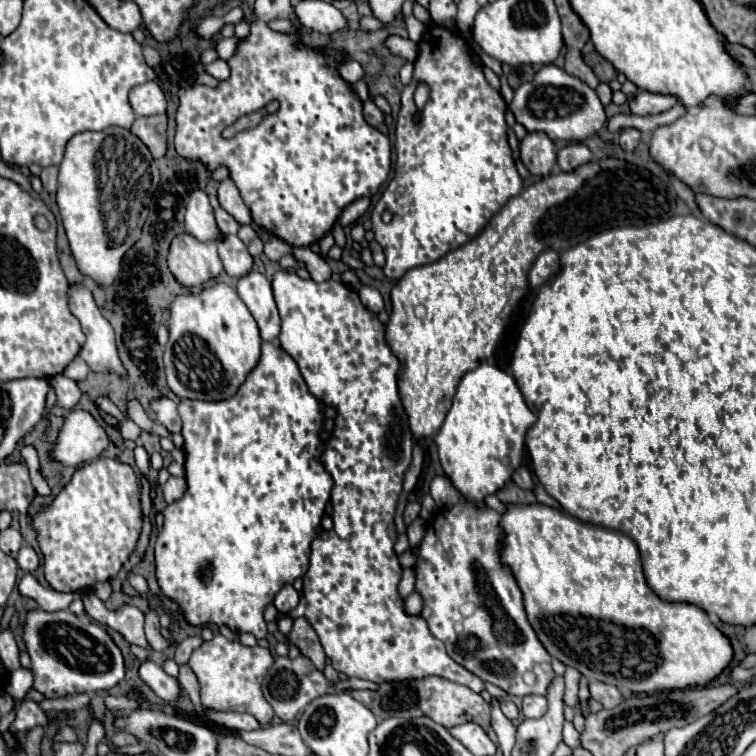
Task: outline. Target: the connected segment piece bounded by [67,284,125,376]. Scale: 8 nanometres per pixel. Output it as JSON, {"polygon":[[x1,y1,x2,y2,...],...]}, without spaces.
{"polygon":[[71,284,67,294,69,294,69,310,81,322,83,334,87,336,79,356,89,364,91,370,97,372,111,370,125,376,125,368,115,348,113,328,103,318,99,306,93,300,91,290,85,284]]}

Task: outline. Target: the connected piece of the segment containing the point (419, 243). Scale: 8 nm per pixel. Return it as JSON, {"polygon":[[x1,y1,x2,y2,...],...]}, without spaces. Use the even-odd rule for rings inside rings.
{"polygon":[[437,24,427,26,421,42,419,42,419,56,415,60,413,82,405,86,401,94,401,110,397,118,397,140,395,140,395,176,381,194,379,202,371,212,375,240,381,244,385,252,385,276,391,280,399,280,405,272,437,262,447,252,463,246,465,242,473,240,489,222,489,218,503,208,503,204,521,192,523,180,517,174,515,162,511,158,511,150,507,144,507,124,505,124,505,100,491,84,485,80,483,66,475,60,469,50,469,44,459,36,453,34,453,42,443,42,443,28],[419,84,429,86,429,100,423,108,421,124,413,124,411,116,415,114,413,94],[383,210,393,214,393,220,385,224,381,220]]}

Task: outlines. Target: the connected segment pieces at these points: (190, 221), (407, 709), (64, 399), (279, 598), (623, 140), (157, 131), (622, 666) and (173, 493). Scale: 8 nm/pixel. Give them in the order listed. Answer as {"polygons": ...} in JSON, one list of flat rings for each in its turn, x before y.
{"polygons":[[[193,190,185,212,185,232,199,242,211,242,219,236,219,226,209,204,209,198,201,190]],[[427,676,423,680,409,680,409,682,385,682,379,690,347,690,355,700,365,704,377,718,385,720,391,716,429,716,437,724,443,724,445,728,451,728,455,724,463,722,477,722,483,730,489,730,491,726,491,706,473,690,469,690,463,684,439,678,439,676]],[[59,374,59,376,51,378,51,384,53,384,55,392,57,392,59,406,63,406,63,408,75,408,79,404,83,392,79,390,79,386,77,386,75,380]],[[287,584,287,586,283,586,283,588,279,590,279,594,275,596,273,604,275,604,275,608,277,608,281,614,283,614,283,612,291,612,291,610,299,604,299,594,297,594,297,590,295,590,291,584]],[[627,128,621,132,621,138,619,138,619,144,623,150,633,150,641,140,641,132,637,128]],[[155,114,147,118,137,118,131,128,151,150,153,158,159,160,167,152,167,114]],[[517,504,517,506,507,506,507,512,501,516,501,526,505,530,503,562,511,568,513,576,517,578,517,584,519,584,519,588,523,592,527,618,529,618,533,630,537,632,541,644,545,646,545,650,551,656,555,656,557,660,561,660,565,666,577,668,589,680,599,680,599,682,605,682,605,684,611,684,611,686,617,686,617,688,627,688,627,690,639,692,639,694,651,694,651,692,663,692,663,690,707,686,721,672,725,672,729,668,729,664,733,662,731,640,709,620,709,616,707,616,707,612,703,608,699,608,695,604,687,604,687,602,665,602,665,600,661,600,649,588,649,584,645,580,645,574,643,574,643,568,641,568,639,548,637,548,637,544,627,534,579,522,579,520,575,520,571,516,565,516,563,512,559,512,555,508,549,508,545,504,529,504,529,506]],[[169,476,169,479,163,484,163,496,171,504,179,500,187,490,187,482,184,477]]]}

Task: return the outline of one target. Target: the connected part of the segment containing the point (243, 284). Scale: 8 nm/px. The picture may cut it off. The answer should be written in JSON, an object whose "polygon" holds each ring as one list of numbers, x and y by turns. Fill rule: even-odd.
{"polygon":[[249,272,239,278,237,294,257,320,261,338,265,342,273,342,281,332,281,320,273,300,271,282,259,272]]}

